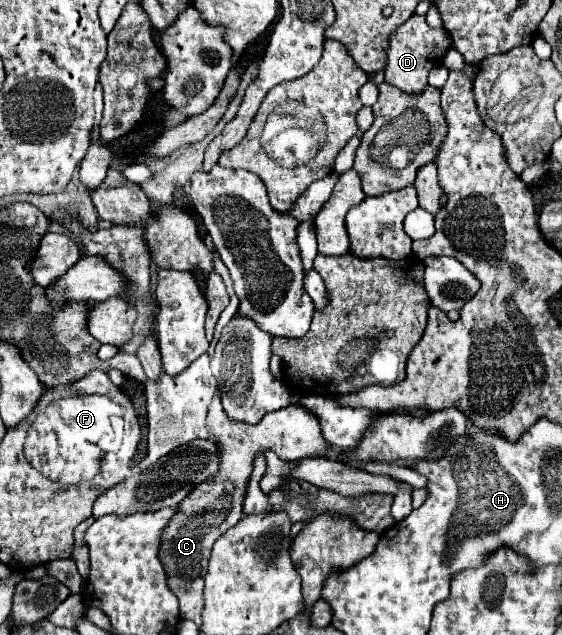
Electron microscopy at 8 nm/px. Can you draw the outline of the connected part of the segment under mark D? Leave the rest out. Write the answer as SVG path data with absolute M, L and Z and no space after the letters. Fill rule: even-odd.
M411 16L405 24L401 24L395 34L389 40L387 50L387 66L385 66L385 82L401 88L409 94L419 94L427 86L427 74L429 68L439 66L443 60L443 54L449 50L451 38L445 30L429 28L425 22L425 16Z

